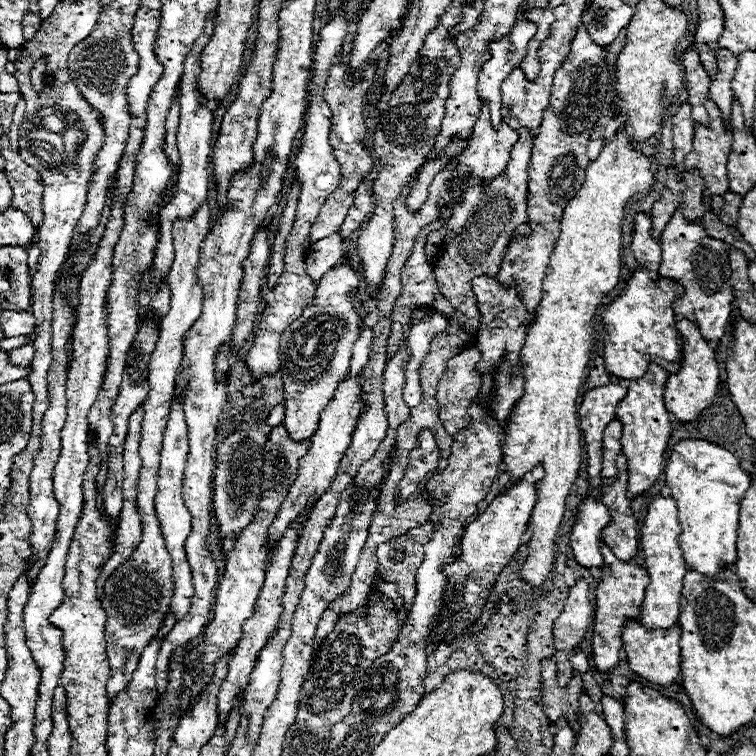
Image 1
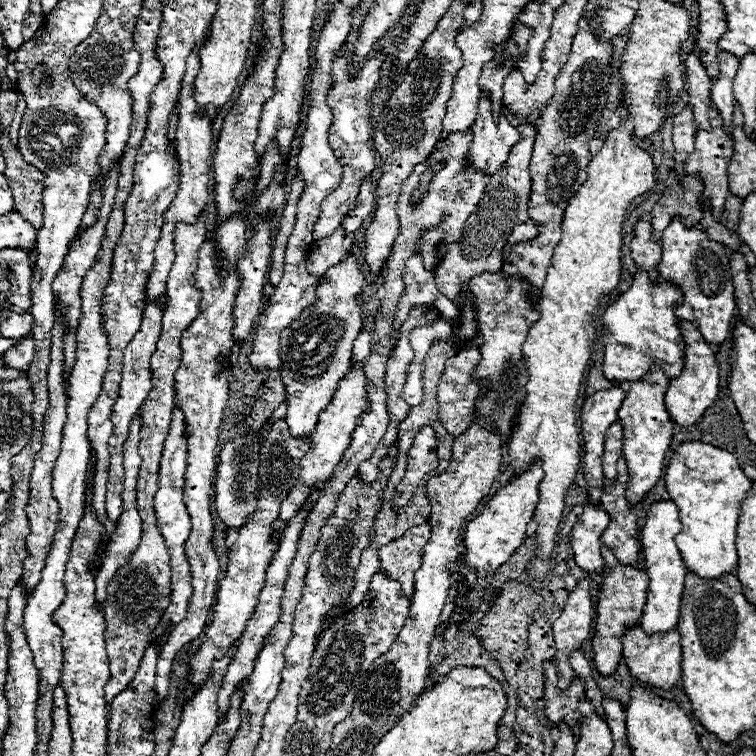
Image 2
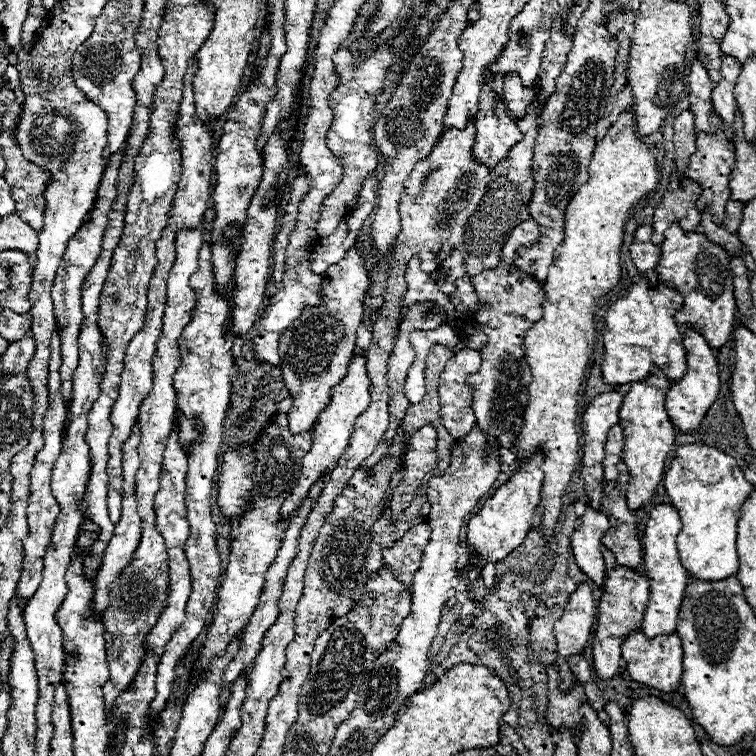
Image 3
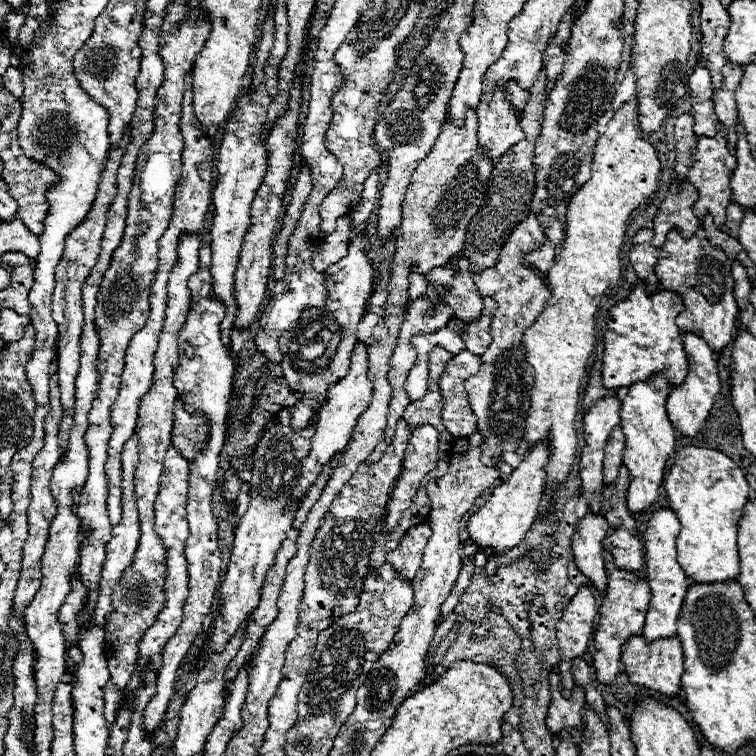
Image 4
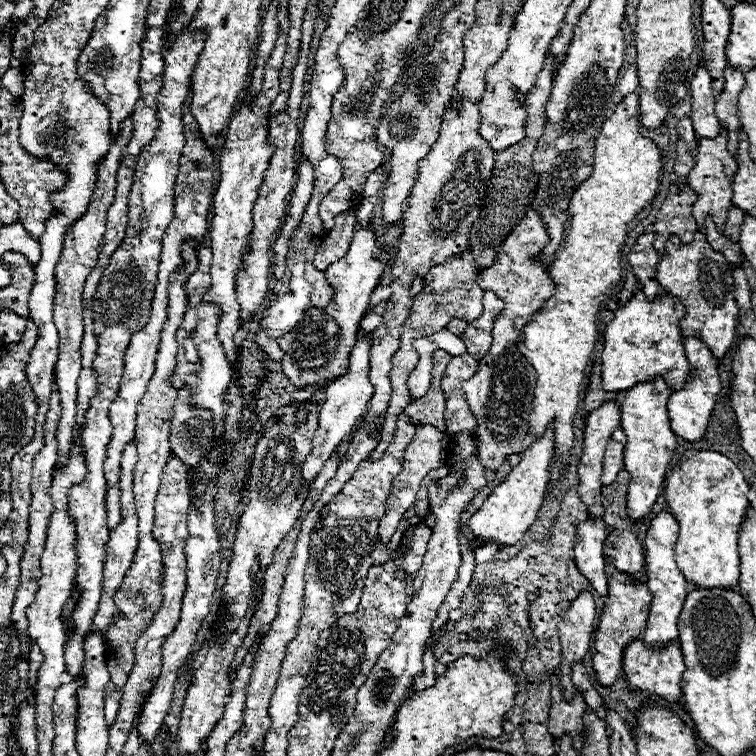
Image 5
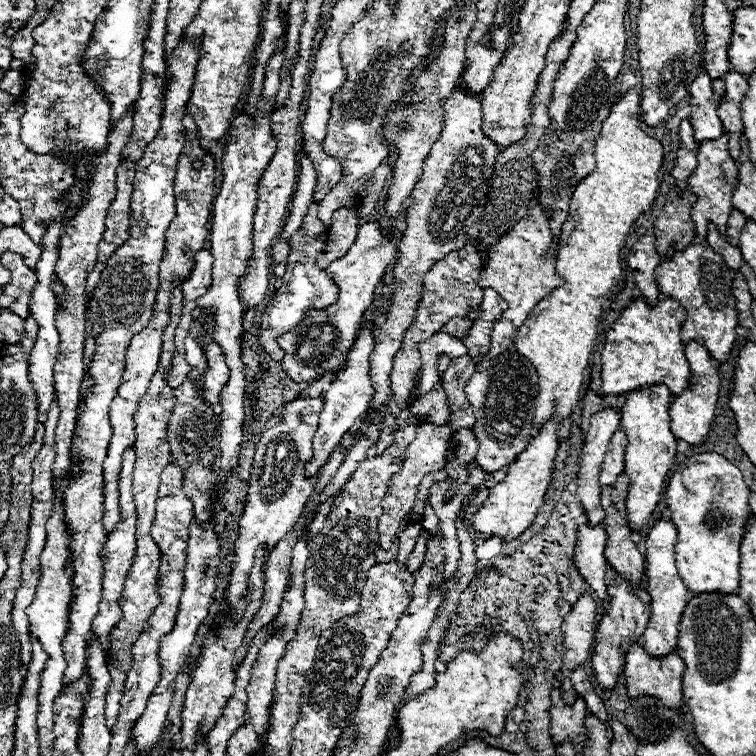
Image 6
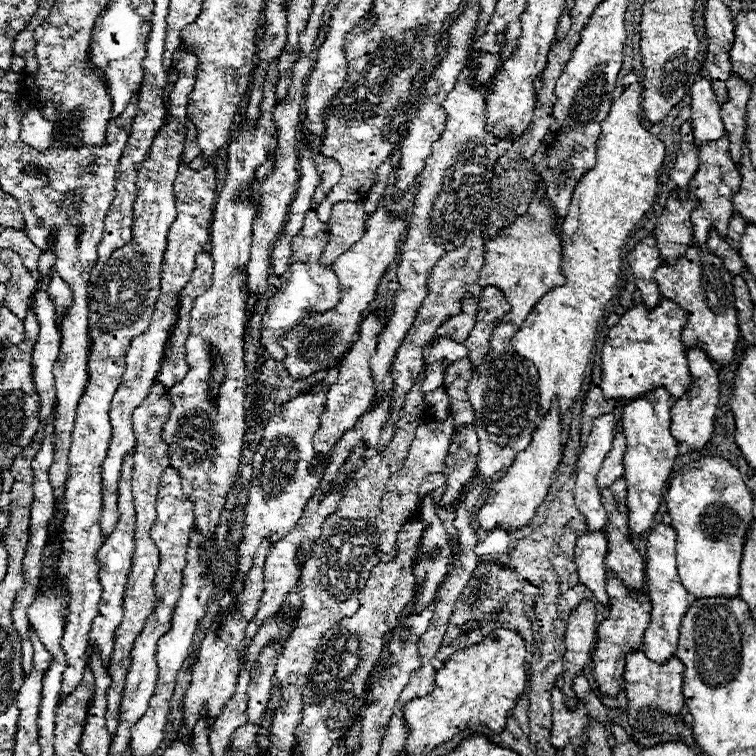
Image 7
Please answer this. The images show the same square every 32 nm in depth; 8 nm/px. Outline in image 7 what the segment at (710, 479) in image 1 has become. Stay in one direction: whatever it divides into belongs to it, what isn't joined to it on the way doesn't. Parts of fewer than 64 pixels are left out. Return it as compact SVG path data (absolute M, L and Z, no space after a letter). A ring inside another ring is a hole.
M702 456L696 468L678 472L666 492L666 504L676 528L678 576L686 592L694 598L738 596L738 570L742 562L748 528L754 522L752 494L742 474L724 458Z

